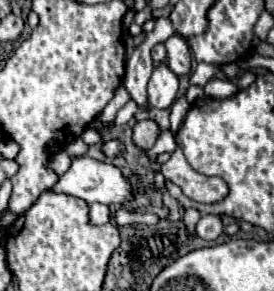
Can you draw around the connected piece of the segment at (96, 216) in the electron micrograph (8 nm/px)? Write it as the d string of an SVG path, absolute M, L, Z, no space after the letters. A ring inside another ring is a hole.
M92 203L89 208L90 223L94 225L110 222L110 208L100 203Z

